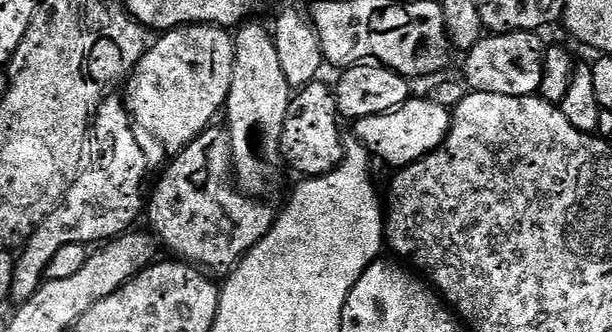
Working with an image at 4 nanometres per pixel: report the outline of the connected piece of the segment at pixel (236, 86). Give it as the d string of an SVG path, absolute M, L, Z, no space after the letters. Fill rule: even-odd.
M258 20L241 23L235 30L235 72L231 92L223 107L223 118L229 121L227 133L233 145L233 160L238 175L265 186L281 162L281 141L286 141L290 125L291 87L279 64L273 36L268 25Z

